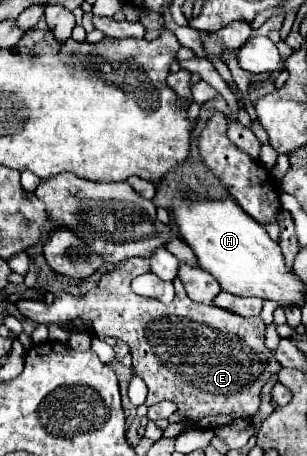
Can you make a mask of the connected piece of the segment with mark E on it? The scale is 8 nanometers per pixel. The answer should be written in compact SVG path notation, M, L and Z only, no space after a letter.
M121 264L115 270L101 276L97 288L89 290L83 296L73 296L67 292L57 292L53 304L45 304L43 300L21 300L17 304L25 318L35 324L57 324L69 328L77 322L83 322L89 334L97 336L116 336L129 344L133 352L133 368L135 374L147 384L147 406L153 406L161 400L171 400L177 404L179 420L185 422L185 430L200 428L199 426L219 426L229 424L237 418L251 420L259 410L259 394L265 382L269 382L271 374L277 374L283 366L277 362L275 352L265 346L265 322L255 318L243 318L233 312L225 312L217 306L205 306L189 300L185 286L181 280L175 280L175 300L171 304L161 304L159 300L141 298L131 290L131 264Z

